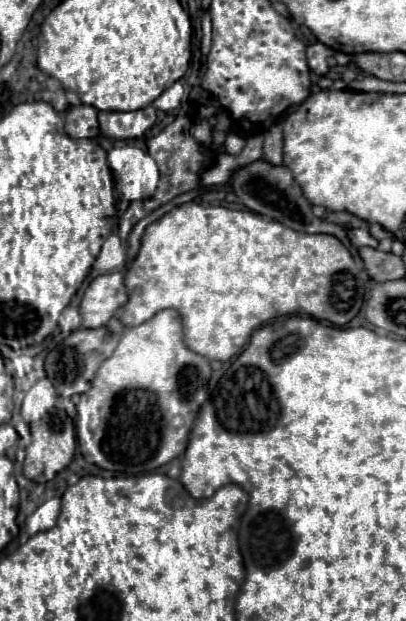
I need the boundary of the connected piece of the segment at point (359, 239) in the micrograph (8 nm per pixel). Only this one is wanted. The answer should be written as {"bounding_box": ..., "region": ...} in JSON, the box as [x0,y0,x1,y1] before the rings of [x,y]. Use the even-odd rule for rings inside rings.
{"bounding_box":[348,229,378,247],"region":[[[352,229],[352,231],[348,231],[348,239],[352,241],[354,247],[364,247],[364,245],[368,245],[368,247],[378,247],[378,239],[374,239],[374,237],[368,233],[368,229]]]}

